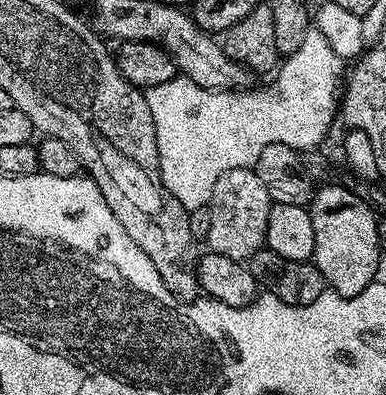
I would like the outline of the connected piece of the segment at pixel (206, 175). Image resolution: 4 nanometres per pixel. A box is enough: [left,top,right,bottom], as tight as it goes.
[145,77,268,210]

